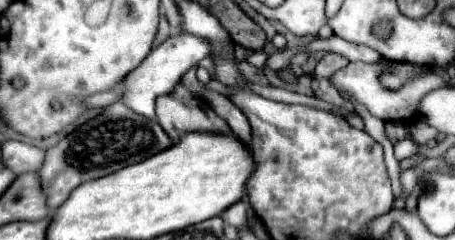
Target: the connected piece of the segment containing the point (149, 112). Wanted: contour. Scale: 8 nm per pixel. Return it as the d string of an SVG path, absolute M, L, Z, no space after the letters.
M192 34L170 36L164 44L154 48L146 56L142 66L138 66L138 70L132 70L126 76L126 82L122 82L116 90L120 90L124 94L124 104L130 106L136 114L142 114L144 118L154 120L156 118L156 114L154 114L156 98L160 94L170 94L170 90L174 90L174 86L178 84L182 74L186 74L194 64L198 64L206 56L212 56L212 46L208 40L192 36Z

